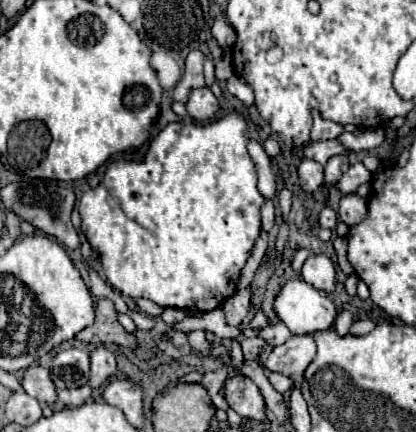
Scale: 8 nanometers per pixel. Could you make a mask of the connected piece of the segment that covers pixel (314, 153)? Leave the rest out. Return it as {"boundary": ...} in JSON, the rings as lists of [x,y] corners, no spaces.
{"boundary":[[[330,139],[324,143],[312,143],[310,147],[304,149],[304,155],[308,159],[314,159],[314,161],[326,165],[326,161],[334,155],[350,155],[350,149],[346,149],[338,139]]]}

